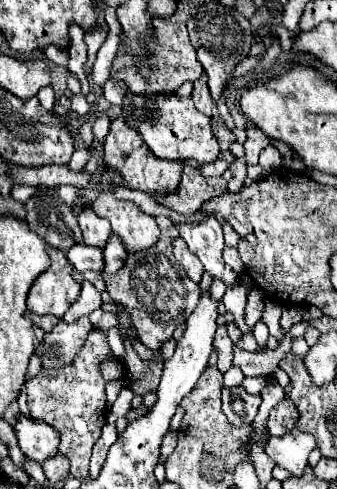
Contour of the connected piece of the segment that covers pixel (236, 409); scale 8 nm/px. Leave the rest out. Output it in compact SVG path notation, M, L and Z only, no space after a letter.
M242 387L222 389L222 411L232 425L252 423L260 407L260 395L250 395Z

